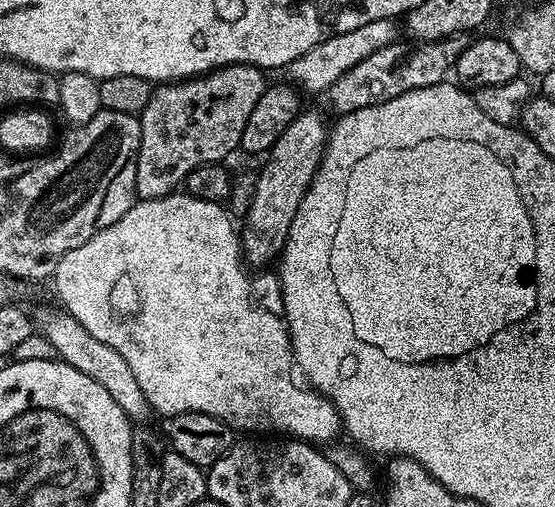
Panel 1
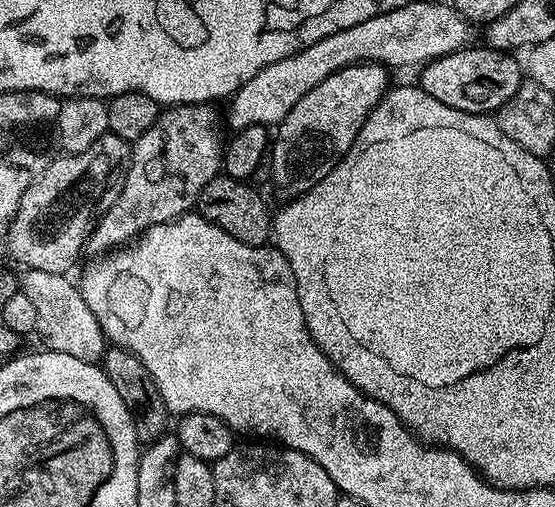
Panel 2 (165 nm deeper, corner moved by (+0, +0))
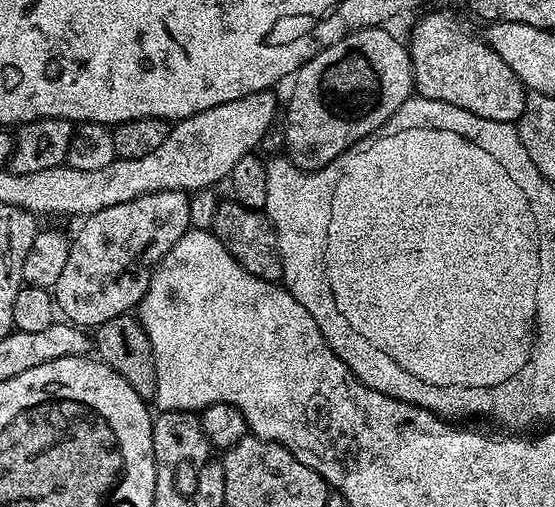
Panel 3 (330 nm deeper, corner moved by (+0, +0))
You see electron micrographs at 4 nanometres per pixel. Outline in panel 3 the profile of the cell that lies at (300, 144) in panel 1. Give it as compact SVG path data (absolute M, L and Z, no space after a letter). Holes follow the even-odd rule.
M387 27L359 28L346 38L323 48L316 56L311 56L291 81L292 93L288 96L288 109L283 109L284 144L288 147L287 159L302 172L317 172L334 158L338 158L350 146L378 130L394 113L406 103L414 92L412 78L412 58L404 48L388 33Z

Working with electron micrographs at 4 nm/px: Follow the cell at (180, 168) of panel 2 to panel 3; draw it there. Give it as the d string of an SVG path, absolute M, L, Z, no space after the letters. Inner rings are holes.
M155 192L139 196L130 202L98 210L83 221L80 233L71 237L68 257L54 289L54 299L59 312L69 324L85 330L94 330L110 318L131 313L139 305L150 286L152 271L161 258L170 251L174 242L183 238L190 228L190 196L186 192Z

